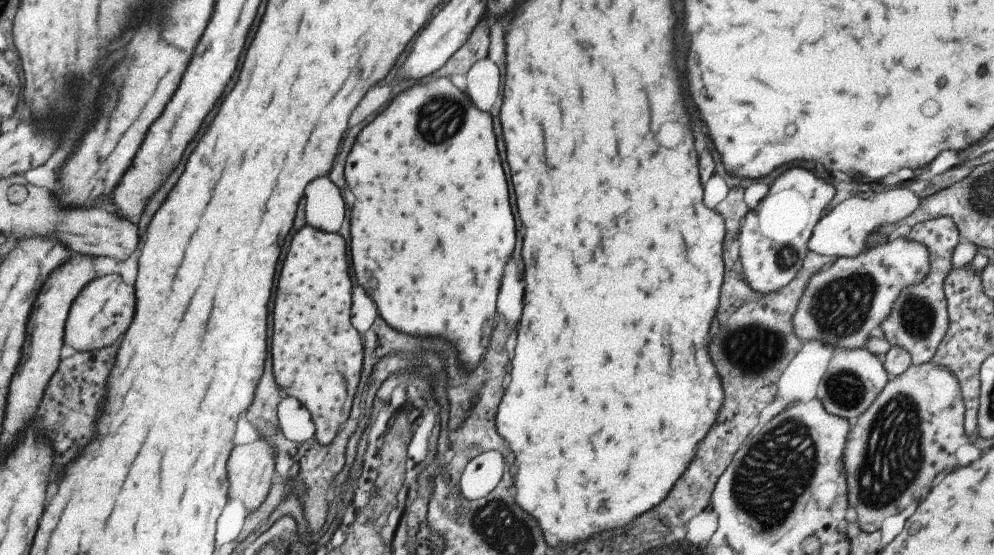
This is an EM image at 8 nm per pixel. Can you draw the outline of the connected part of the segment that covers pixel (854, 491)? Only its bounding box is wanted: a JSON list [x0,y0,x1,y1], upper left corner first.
[842,360,972,533]

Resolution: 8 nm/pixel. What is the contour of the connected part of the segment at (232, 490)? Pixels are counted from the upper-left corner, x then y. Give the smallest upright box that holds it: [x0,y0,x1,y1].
[225,435,274,516]

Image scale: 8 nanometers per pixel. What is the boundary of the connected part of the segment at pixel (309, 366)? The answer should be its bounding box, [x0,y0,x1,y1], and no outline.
[271,225,361,445]

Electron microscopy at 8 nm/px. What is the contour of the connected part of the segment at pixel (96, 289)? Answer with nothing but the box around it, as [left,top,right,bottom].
[63,276,133,352]

